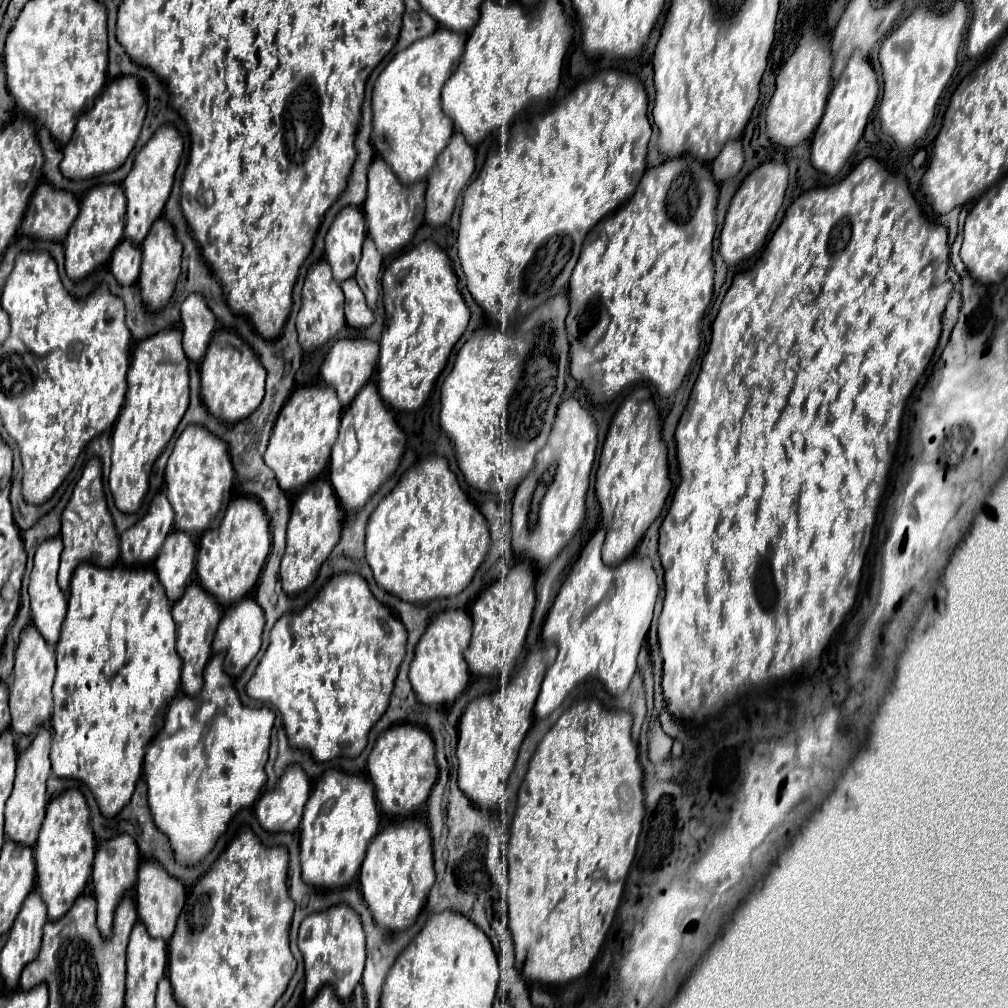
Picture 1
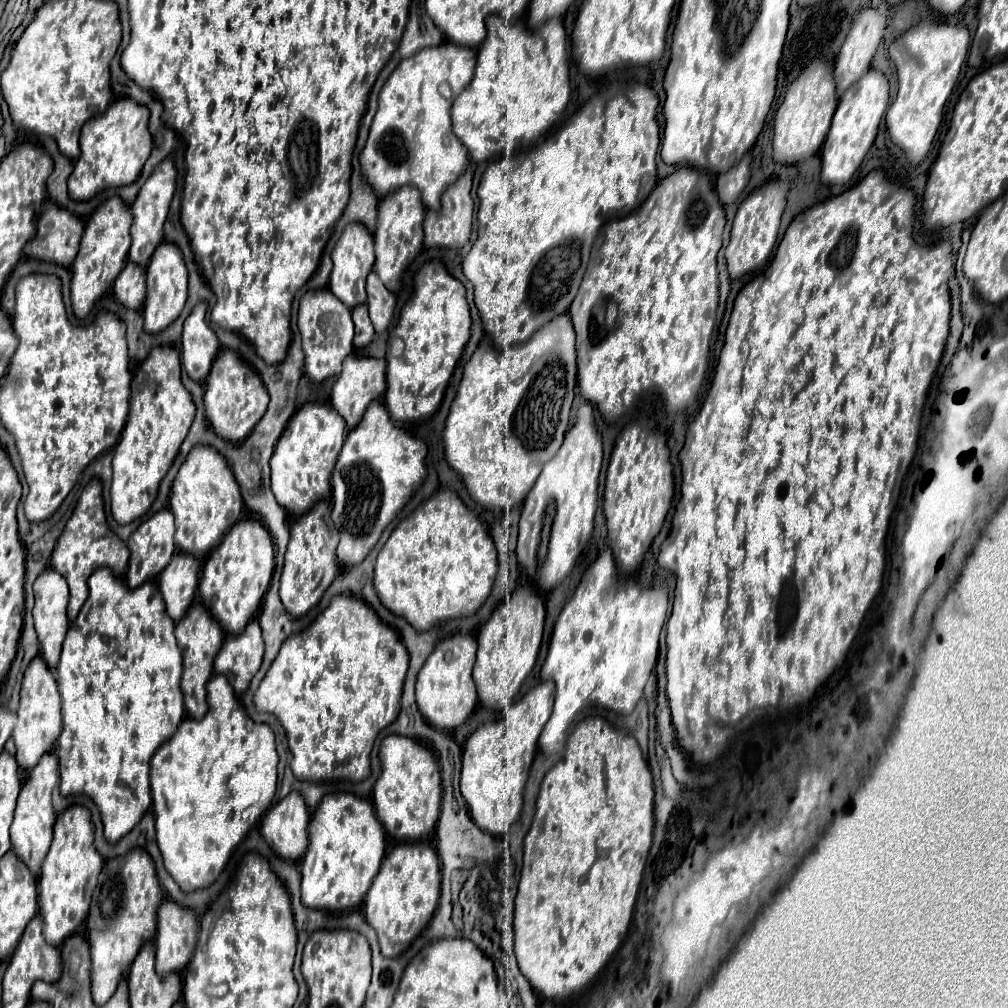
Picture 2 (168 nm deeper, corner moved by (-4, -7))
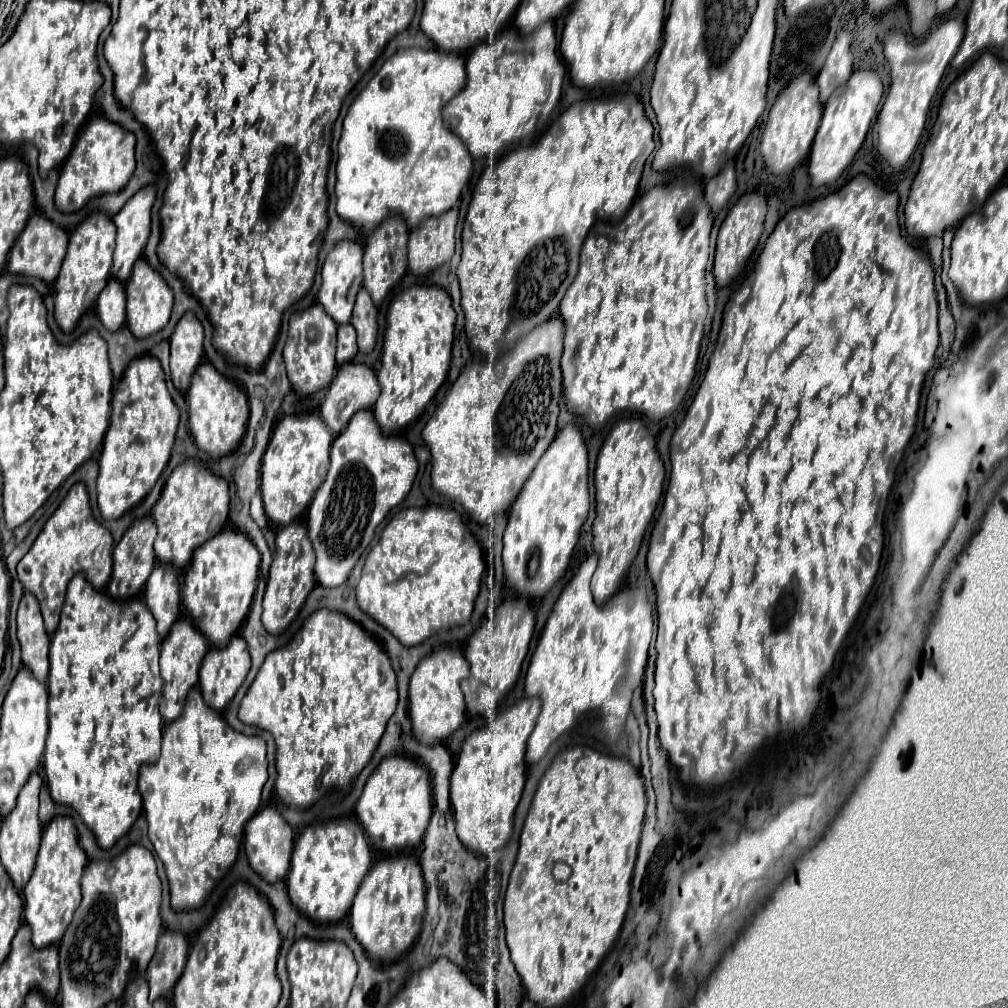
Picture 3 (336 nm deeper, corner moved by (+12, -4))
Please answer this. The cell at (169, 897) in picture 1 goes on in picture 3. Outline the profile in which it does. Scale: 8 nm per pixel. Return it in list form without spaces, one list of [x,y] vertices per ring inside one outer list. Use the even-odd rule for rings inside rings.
[[[164,930],[158,938],[156,952],[146,968],[146,980],[150,986],[148,1000],[154,1002],[158,996],[168,996],[180,978],[188,956],[188,940],[182,932]]]

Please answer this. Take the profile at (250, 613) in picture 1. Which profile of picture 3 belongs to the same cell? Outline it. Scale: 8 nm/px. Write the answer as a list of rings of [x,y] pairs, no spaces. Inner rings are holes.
[[[232,636],[226,648],[208,650],[200,668],[200,688],[206,704],[222,712],[232,700],[250,668],[248,646],[242,636]]]

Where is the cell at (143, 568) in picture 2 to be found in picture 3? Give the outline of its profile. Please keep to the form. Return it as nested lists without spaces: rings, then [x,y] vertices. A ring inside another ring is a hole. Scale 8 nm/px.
[[[138,518],[132,522],[132,526],[126,530],[122,540],[114,548],[114,568],[110,582],[106,584],[108,596],[114,600],[130,600],[132,596],[138,596],[156,564],[154,556],[154,540],[156,540],[156,524],[152,518]]]

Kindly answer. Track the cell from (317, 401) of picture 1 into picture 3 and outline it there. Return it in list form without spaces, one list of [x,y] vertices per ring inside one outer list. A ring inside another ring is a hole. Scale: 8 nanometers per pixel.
[[[290,414],[276,424],[260,468],[260,496],[270,522],[284,526],[304,516],[316,488],[328,472],[328,448],[332,440],[334,434],[316,414]]]

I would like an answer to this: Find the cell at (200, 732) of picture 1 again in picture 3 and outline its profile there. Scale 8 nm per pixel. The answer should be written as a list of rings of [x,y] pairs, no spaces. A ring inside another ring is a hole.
[[[192,688],[188,692],[184,716],[164,728],[162,754],[158,762],[144,764],[138,776],[138,788],[148,820],[148,838],[156,856],[166,868],[174,910],[182,912],[202,906],[216,882],[222,880],[222,876],[234,864],[244,834],[244,824],[256,814],[266,780],[266,742],[260,736],[236,732],[226,724],[220,712],[212,710],[204,702],[200,688]]]

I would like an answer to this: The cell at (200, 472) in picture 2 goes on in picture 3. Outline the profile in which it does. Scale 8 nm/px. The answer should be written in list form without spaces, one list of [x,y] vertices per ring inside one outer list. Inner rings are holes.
[[[184,460],[166,480],[166,486],[152,510],[152,518],[158,526],[158,538],[154,542],[156,558],[182,570],[190,564],[194,550],[226,526],[228,482],[208,470],[200,460]]]

